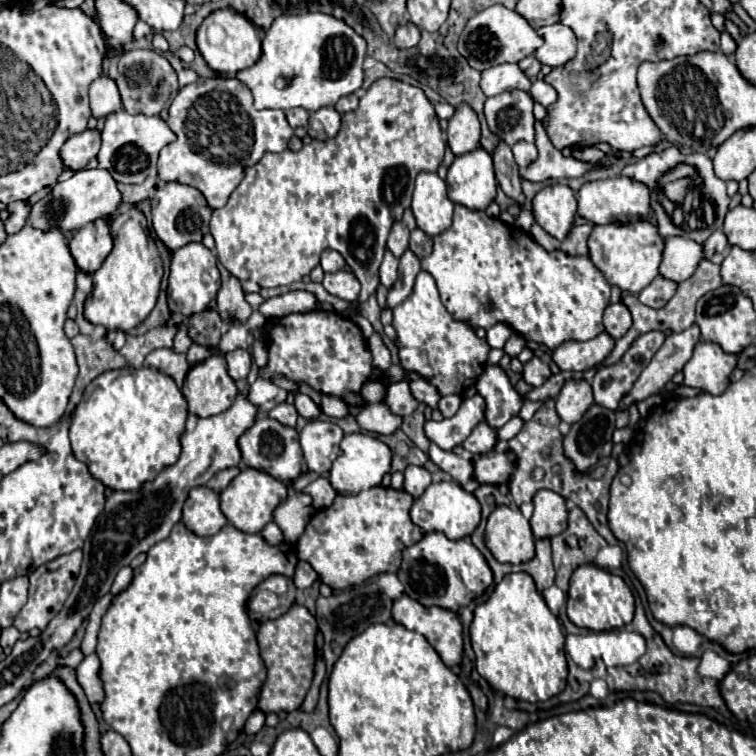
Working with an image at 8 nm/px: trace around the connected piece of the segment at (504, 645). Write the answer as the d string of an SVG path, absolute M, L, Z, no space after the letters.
M525 572L507 574L491 598L477 606L469 626L471 644L477 656L477 672L499 692L515 700L539 702L559 694L567 684L565 634L551 614L533 578Z

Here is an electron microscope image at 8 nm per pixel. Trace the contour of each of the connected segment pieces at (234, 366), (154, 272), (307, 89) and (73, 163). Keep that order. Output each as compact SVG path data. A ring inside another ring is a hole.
M233 350L229 354L225 354L227 366L229 366L229 376L233 380L241 380L247 378L249 368L251 368L251 354L245 350Z
M133 206L131 210L111 218L111 234L115 246L101 268L91 274L93 292L89 302L85 300L83 314L91 324L101 324L107 330L127 332L139 326L155 308L163 278L163 264L155 242L149 238L147 220L139 208Z
M307 12L307 14L295 14L295 16L279 16L271 28L265 32L261 58L241 70L237 78L249 86L255 98L255 108L305 108L309 112L315 112L323 106L333 106L341 96L353 94L363 84L363 58L367 44L363 36L359 36L351 26L347 26L343 20L337 20L323 12Z
M85 130L81 134L71 136L61 148L61 160L65 170L79 172L87 166L91 158L97 156L101 146L101 134L97 130Z

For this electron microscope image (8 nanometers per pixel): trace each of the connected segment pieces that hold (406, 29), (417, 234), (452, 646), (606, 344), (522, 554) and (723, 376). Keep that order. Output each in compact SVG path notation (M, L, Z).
M407 22L407 24L401 24L401 26L397 28L393 42L395 42L395 46L397 46L397 48L405 50L405 48L413 48L413 46L419 42L419 38L421 38L419 28L417 28L415 24Z
M419 228L411 232L411 242L409 242L409 250L417 256L417 258L425 258L429 256L429 252L433 252L433 240L421 232Z
M403 594L401 598L397 598L393 602L393 620L401 626L405 626L407 630L413 630L413 632L419 632L423 634L429 644L437 650L437 654L441 656L441 660L451 668L455 664L461 662L463 658L463 630L461 630L461 622L459 622L459 616L451 610L443 610L443 608L437 608L437 606L431 606L431 608L425 608L421 606L419 602L411 600L407 594Z
M603 332L587 342L565 342L553 350L553 360L561 372L585 372L601 364L611 354L615 340Z
M497 506L485 528L485 544L499 562L523 564L535 556L529 520L515 506Z
M699 342L699 344L695 346L695 350L693 350L691 360L689 360L689 362L685 364L685 368L683 368L685 384L717 396L717 394L721 394L721 392L727 390L727 386L729 386L729 376L731 376L731 372L733 372L735 366L737 366L737 358L739 358L737 354L727 354L727 352L723 352L717 344Z

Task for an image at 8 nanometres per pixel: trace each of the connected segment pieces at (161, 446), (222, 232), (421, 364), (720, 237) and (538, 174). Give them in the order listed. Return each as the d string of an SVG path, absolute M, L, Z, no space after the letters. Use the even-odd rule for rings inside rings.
M121 368L109 370L97 376L83 392L81 402L73 410L69 438L73 456L87 464L89 472L107 488L121 490L121 492L139 492L141 484L151 482L157 474L175 464L181 454L181 434L185 430L187 420L187 400L167 374L155 368Z
M381 78L381 80L375 80L365 96L359 100L359 108L353 110L353 112L347 112L343 114L343 122L341 122L341 132L335 136L335 138L329 138L329 140L313 140L311 144L303 146L299 152L293 152L293 150L283 150L279 154L271 154L267 152L253 168L245 168L245 178L241 180L241 184L231 192L227 204L219 210L213 210L213 216L211 216L211 226L209 226L209 232L211 236L215 238L215 252L217 252L217 258L219 262L239 280L253 280L257 282L259 286L285 286L289 282L295 282L295 280L301 280L305 274L309 274L317 264L319 264L319 256L323 250L331 248L331 250L337 250L345 260L347 260L347 266L353 270L353 274L357 276L357 280L361 280L361 296L357 302L353 302L353 306L359 306L363 304L379 286L379 264L383 260L383 252L385 252L385 242L387 242L387 236L389 236L389 230L393 226L393 222L401 220L403 212L411 206L411 194L413 194L413 186L415 186L415 178L419 172L437 172L439 164L443 162L443 152L445 152L445 140L443 140L443 134L441 134L441 128L439 128L439 118L435 114L435 108L433 104L427 100L425 92L419 88L419 86L413 86L413 84L407 84L407 82L401 82L401 80L393 80L393 78ZM357 218L359 222L365 222L367 228L373 228L373 230L365 230L365 234L361 238L355 238L355 228L357 228Z
M419 272L413 294L393 308L393 328L399 336L397 346L401 366L405 370L419 372L427 382L437 386L441 396L463 394L485 370L487 354L491 350L487 340L479 338L469 324L451 318L451 314L441 304L433 276L427 272Z
M715 230L707 240L705 240L705 244L703 244L703 254L705 254L705 258L711 258L715 252L723 252L723 250L727 250L727 238L725 238L725 234L721 232L721 230Z
M537 122L535 130L537 130L535 144L539 148L539 156L521 174L523 178L527 178L531 182L543 182L547 178L555 178L555 180L559 180L559 178L579 178L579 176L583 176L591 170L601 168L601 164L597 164L597 162L593 164L593 162L583 162L579 158L573 158L573 156L563 156L563 152L557 150L551 144L551 140L549 140L541 122Z

